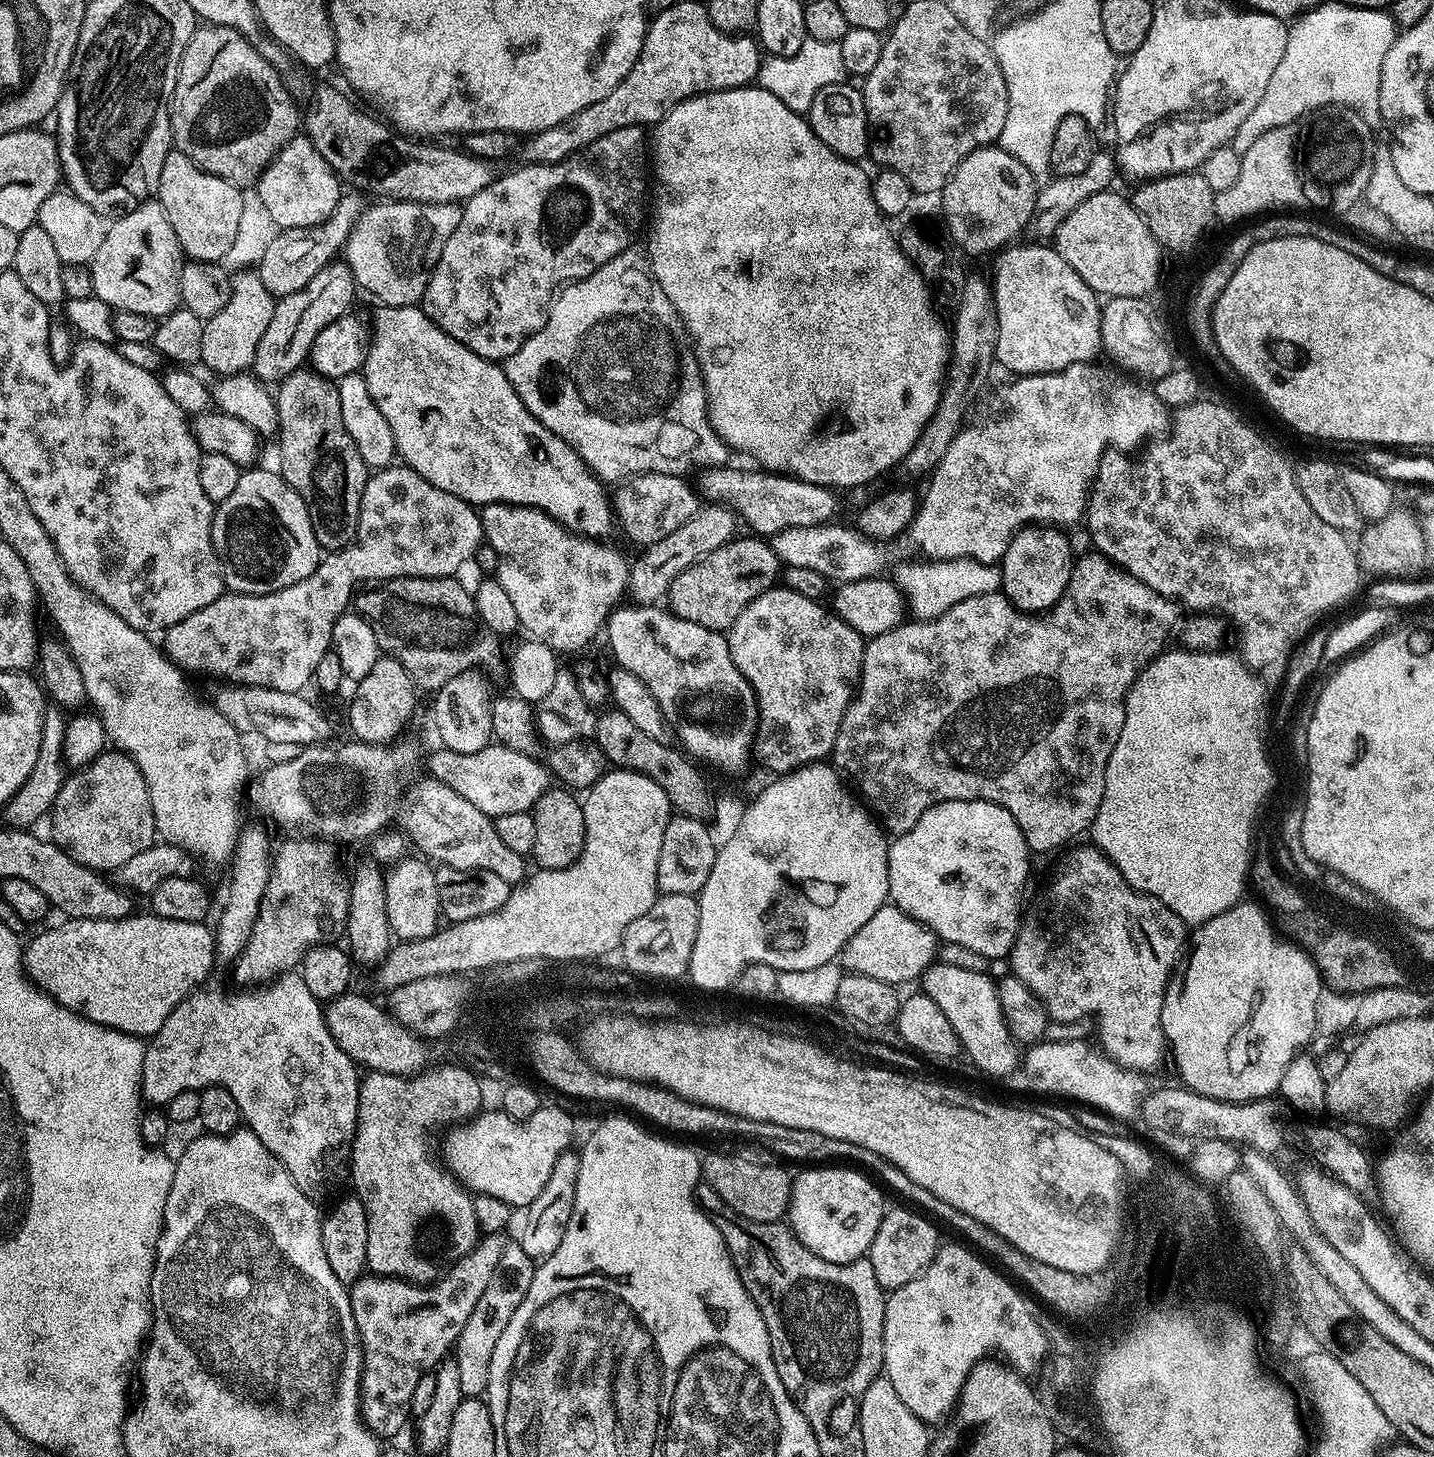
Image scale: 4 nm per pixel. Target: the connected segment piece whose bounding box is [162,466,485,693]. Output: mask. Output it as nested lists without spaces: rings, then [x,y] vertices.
[[[389,466],[376,471],[369,475],[362,502],[360,503],[360,521],[356,531],[355,543],[347,548],[340,549],[339,552],[329,552],[320,561],[320,565],[310,574],[310,578],[302,578],[302,582],[294,582],[294,586],[286,586],[286,590],[278,590],[274,594],[262,594],[261,596],[247,596],[241,592],[225,591],[223,596],[218,597],[210,606],[202,606],[202,610],[194,610],[190,618],[182,618],[174,627],[167,629],[163,633],[162,651],[177,668],[185,673],[201,672],[204,676],[217,676],[220,680],[228,680],[229,685],[250,687],[273,688],[278,691],[297,692],[304,690],[307,684],[316,675],[316,667],[322,654],[326,654],[333,647],[333,632],[335,624],[340,616],[349,611],[350,605],[354,600],[354,593],[359,584],[367,585],[369,582],[383,582],[386,580],[399,580],[401,576],[451,576],[457,575],[456,571],[464,563],[471,561],[475,557],[478,546],[485,543],[484,527],[480,521],[480,512],[473,505],[467,504],[462,498],[454,498],[454,494],[446,494],[446,490],[438,490],[438,486],[430,486],[426,478],[422,478],[416,471],[407,466]]]

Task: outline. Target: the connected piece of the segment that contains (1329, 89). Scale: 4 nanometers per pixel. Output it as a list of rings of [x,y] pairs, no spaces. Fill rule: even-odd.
[[[1320,2],[1315,8],[1309,8],[1289,27],[1286,54],[1282,54],[1282,62],[1278,62],[1274,74],[1270,74],[1270,86],[1266,86],[1266,94],[1262,94],[1262,102],[1258,102],[1258,106],[1254,106],[1254,114],[1250,114],[1246,117],[1246,122],[1238,126],[1238,134],[1234,134],[1230,146],[1234,151],[1242,154],[1250,150],[1250,146],[1254,146],[1254,142],[1262,138],[1266,130],[1274,130],[1278,126],[1286,126],[1290,122],[1299,120],[1312,112],[1316,104],[1328,101],[1352,104],[1352,107],[1362,110],[1362,115],[1368,123],[1376,126],[1376,97],[1382,62],[1397,35],[1398,29],[1391,15],[1378,8],[1355,8],[1346,2],[1340,4]]]

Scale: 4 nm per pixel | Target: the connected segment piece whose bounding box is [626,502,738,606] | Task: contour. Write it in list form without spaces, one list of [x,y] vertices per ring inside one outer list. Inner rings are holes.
[[[708,502],[686,522],[682,522],[678,530],[673,530],[671,534],[666,534],[666,538],[647,545],[641,551],[644,553],[637,560],[633,559],[628,569],[626,592],[629,597],[632,595],[631,603],[636,606],[659,605],[667,597],[674,578],[678,578],[682,570],[694,566],[737,535],[736,523],[738,524],[738,517],[731,508]]]

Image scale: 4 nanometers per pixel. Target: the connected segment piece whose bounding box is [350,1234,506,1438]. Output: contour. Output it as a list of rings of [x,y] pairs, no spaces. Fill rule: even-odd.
[[[481,1235],[467,1256],[428,1284],[364,1274],[356,1285],[351,1285],[352,1313],[362,1353],[360,1419],[373,1436],[396,1436],[410,1420],[418,1378],[431,1373],[447,1357],[444,1355],[453,1351],[466,1318],[470,1318],[478,1298],[494,1278],[505,1243],[503,1235]]]

